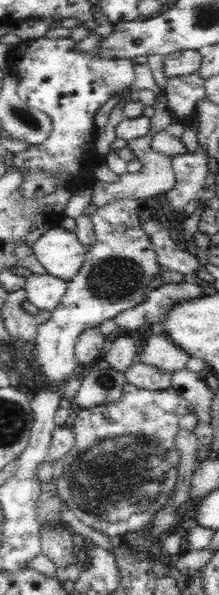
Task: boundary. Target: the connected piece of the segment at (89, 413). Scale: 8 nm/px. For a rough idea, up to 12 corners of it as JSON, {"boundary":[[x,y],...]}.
{"boundary":[[171,385],[123,386],[74,410],[53,482],[77,519],[119,540],[178,479],[193,407]]}

